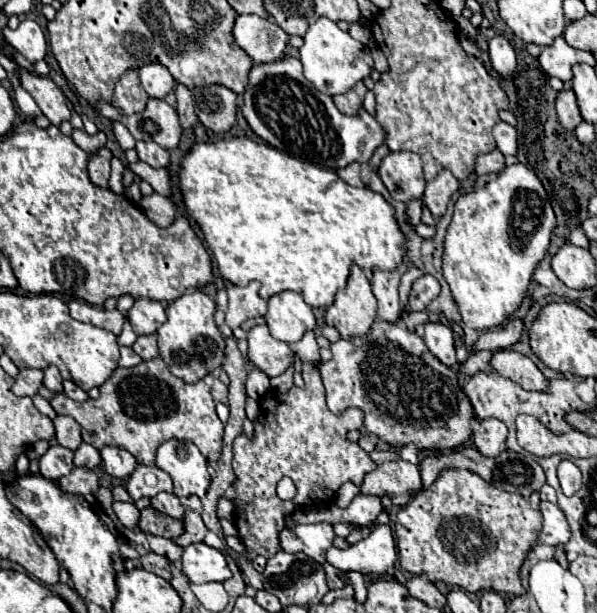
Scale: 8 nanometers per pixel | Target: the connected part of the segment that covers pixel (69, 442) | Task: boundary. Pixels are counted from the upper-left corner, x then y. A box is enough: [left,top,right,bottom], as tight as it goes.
[53,416,83,450]

